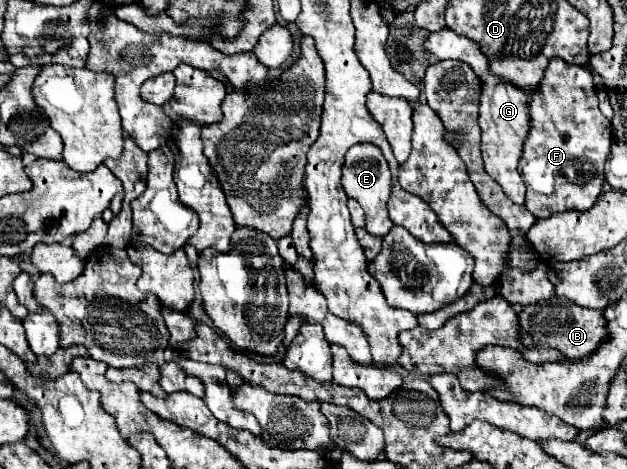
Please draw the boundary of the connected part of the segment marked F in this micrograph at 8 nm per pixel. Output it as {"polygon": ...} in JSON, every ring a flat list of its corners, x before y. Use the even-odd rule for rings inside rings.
{"polygon":[[551,58,537,92,531,96,531,130,519,162,519,172,527,186,527,210,535,218,549,218,551,214,565,210,589,210,605,184,603,166,611,152,611,142,611,126,597,106,591,70,567,64,561,58]]}

